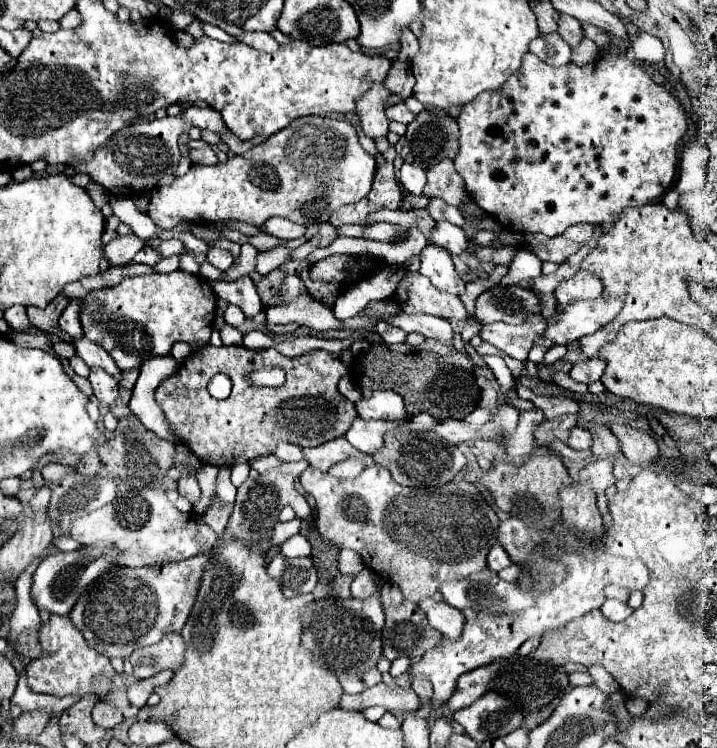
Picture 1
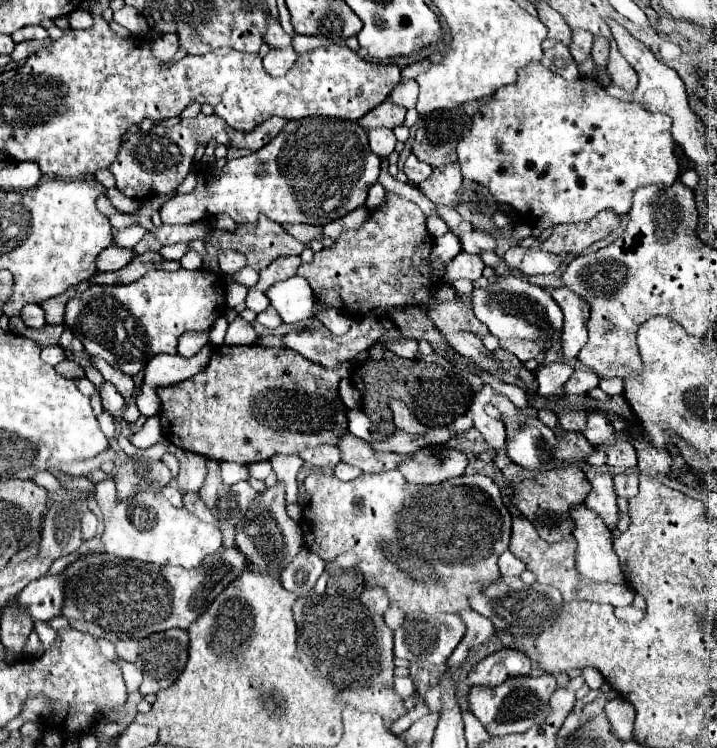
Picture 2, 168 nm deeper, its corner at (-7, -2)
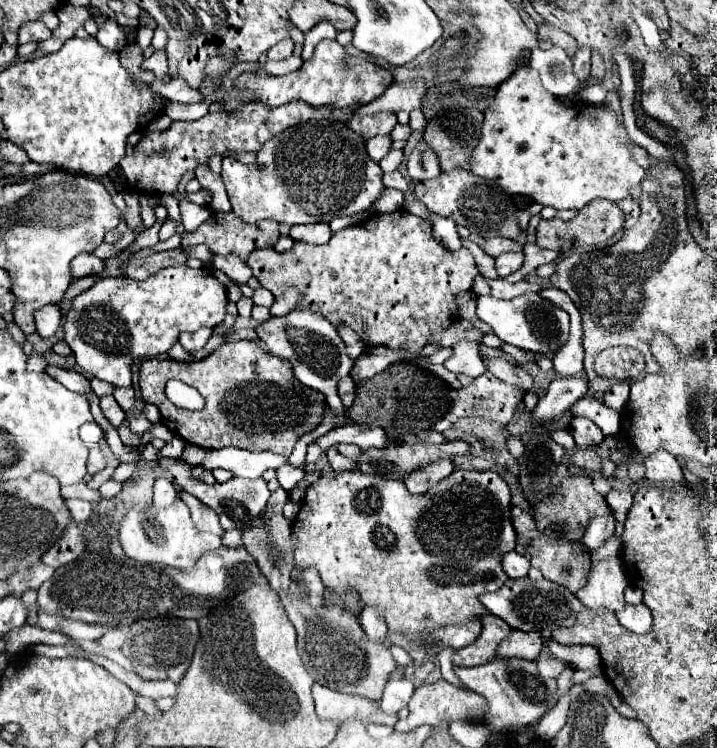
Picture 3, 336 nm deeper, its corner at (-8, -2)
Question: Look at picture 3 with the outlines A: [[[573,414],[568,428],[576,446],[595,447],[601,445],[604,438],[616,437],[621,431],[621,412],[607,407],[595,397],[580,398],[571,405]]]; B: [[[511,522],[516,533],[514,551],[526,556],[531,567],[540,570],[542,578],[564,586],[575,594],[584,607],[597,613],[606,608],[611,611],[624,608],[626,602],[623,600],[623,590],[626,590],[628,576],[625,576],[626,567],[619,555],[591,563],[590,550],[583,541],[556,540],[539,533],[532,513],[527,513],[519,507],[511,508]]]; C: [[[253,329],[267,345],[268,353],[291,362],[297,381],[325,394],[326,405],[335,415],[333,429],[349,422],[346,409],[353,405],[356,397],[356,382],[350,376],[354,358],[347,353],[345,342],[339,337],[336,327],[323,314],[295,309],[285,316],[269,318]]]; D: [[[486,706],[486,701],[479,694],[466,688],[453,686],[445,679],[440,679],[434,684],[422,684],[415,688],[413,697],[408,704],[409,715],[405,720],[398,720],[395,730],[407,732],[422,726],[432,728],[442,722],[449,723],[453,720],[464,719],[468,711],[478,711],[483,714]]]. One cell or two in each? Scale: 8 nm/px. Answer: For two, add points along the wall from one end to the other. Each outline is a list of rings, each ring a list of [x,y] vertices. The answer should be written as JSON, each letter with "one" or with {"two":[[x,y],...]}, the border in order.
{"A":{"two":[[574,417],[587,417],[600,429],[604,437]]},"B":{"two":[[592,563],[587,571],[585,582],[574,593]]},"C":{"two":[[349,375],[344,375],[336,385],[342,406],[345,409]]},"D":"one"}

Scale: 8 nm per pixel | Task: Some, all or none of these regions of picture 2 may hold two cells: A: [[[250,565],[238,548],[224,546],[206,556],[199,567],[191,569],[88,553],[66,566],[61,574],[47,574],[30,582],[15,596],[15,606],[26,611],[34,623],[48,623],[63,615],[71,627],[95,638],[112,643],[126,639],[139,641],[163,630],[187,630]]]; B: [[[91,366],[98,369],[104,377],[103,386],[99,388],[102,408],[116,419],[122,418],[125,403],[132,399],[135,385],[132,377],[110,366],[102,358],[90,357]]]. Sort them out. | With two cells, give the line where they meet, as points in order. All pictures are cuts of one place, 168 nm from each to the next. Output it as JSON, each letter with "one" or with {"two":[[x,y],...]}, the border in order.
{"A":{"two":[[60,574],[63,576],[64,581],[64,601],[61,605],[61,614]]},"B":{"two":[[104,381],[109,381],[125,402]]}}

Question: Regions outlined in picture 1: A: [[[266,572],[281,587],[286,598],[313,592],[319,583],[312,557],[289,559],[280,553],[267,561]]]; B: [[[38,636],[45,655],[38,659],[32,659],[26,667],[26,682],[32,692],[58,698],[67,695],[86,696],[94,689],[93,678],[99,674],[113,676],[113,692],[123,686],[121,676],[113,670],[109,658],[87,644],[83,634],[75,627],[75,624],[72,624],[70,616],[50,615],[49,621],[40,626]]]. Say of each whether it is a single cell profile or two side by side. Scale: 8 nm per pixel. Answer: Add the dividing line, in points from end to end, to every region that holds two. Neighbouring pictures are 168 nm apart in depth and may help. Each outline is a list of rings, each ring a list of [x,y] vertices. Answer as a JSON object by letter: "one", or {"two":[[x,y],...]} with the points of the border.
{"A":"one","B":"one"}

